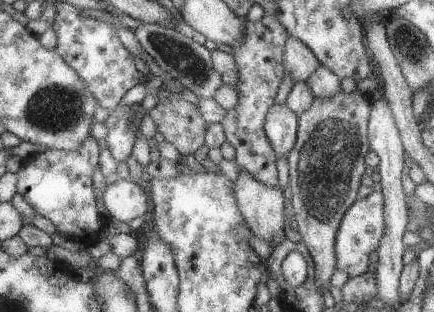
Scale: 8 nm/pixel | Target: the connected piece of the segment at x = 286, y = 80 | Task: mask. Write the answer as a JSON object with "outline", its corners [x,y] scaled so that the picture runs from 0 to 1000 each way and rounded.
{"outline":[[[666,115],[654,141],[650,196],[654,205],[652,250],[631,314],[631,327],[641,337],[657,333],[668,282],[684,260],[712,250],[712,240],[726,231],[737,208],[710,147]]]}

